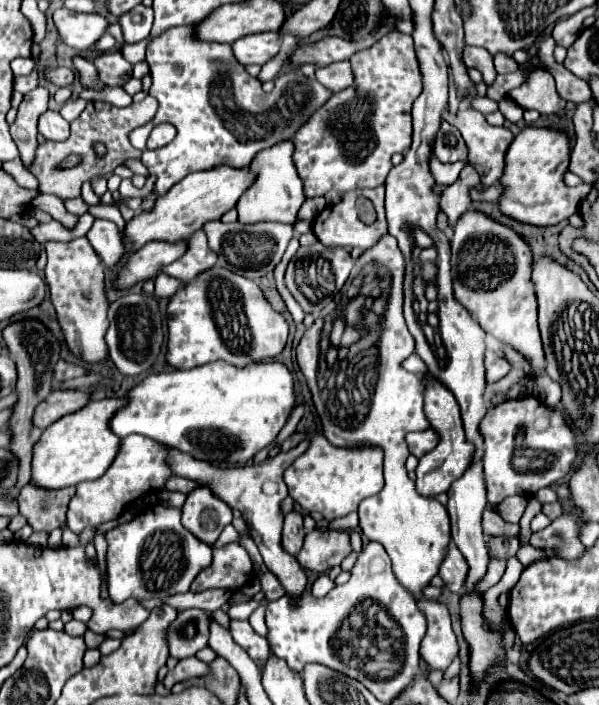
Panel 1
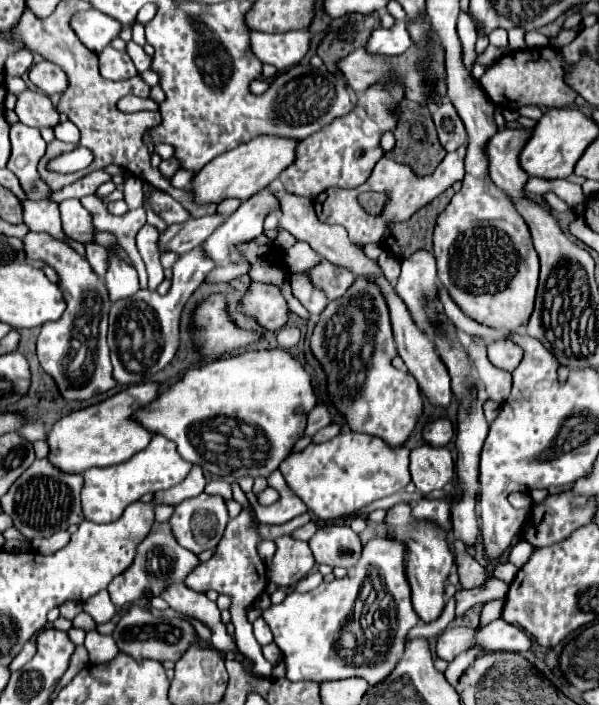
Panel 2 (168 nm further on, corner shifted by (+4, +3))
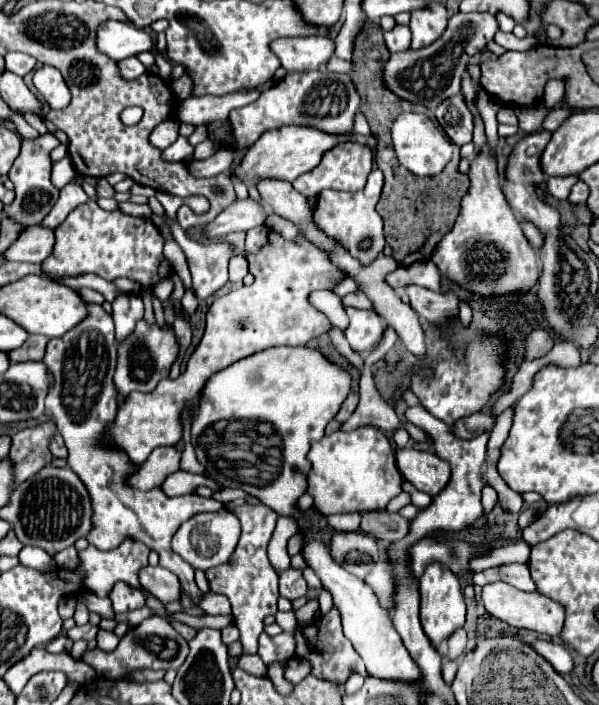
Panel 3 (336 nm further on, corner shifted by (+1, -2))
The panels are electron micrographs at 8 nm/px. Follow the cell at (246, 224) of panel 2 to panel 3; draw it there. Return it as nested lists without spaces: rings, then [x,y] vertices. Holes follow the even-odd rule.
[[[153,213],[151,219],[157,225],[167,223],[173,233],[173,239],[185,251],[187,263],[193,275],[193,293],[197,295],[197,299],[211,297],[217,289],[221,289],[227,283],[227,263],[231,257],[231,247],[227,243],[199,245],[199,243],[193,243],[185,235],[185,231],[179,225],[175,225],[175,221],[169,219],[167,215],[159,217]]]

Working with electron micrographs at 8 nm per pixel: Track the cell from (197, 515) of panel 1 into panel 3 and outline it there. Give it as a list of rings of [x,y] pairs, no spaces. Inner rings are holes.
[[[221,509],[217,513],[199,513],[179,527],[179,531],[173,535],[171,547],[193,569],[209,571],[211,567],[219,567],[223,563],[229,563],[229,559],[235,551],[235,543],[239,541],[239,531],[241,531],[239,519],[227,509]]]

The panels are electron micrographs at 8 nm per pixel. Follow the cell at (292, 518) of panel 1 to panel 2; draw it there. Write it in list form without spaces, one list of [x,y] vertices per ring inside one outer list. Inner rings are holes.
[[[292,534],[274,540],[276,554],[268,566],[268,580],[278,586],[292,586],[314,570],[314,556],[306,542],[292,538]]]

